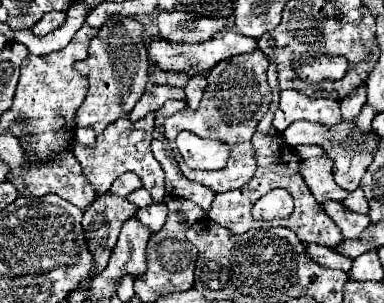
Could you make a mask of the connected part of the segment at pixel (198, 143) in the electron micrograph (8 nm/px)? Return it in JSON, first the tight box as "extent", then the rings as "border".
{"extent":[177,132,229,170],"border":[[[181,132],[177,136],[177,148],[192,169],[218,170],[228,161],[229,145],[219,140],[197,138],[197,134]]]}

